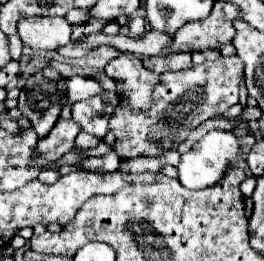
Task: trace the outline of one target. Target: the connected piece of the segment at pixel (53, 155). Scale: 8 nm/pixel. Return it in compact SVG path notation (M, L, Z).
M59 120L45 138L39 138L33 166L45 166L47 162L59 160L65 152L73 150L79 130L81 128L73 120Z

